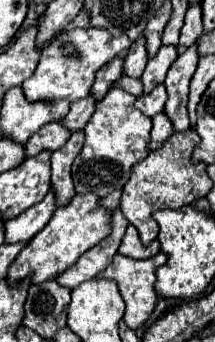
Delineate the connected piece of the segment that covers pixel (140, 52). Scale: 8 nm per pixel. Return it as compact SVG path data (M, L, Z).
M138 36L124 58L124 74L130 78L140 78L146 62L148 62L148 56L146 56L146 46L144 46L144 36Z

